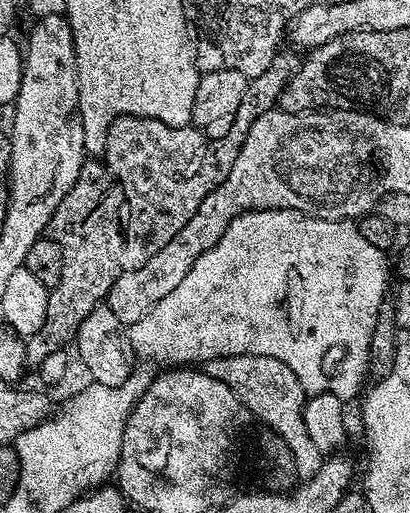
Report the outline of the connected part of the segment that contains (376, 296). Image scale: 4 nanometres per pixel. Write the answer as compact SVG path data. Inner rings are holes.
M247 211L245 215L238 215L228 225L224 237L208 249L200 257L196 257L196 265L188 269L184 281L164 297L154 308L140 321L133 323L128 328L128 338L135 356L142 359L171 359L171 364L182 365L185 359L208 360L216 357L232 357L233 355L267 355L276 357L296 373L300 385L307 393L325 393L334 395L339 401L350 399L358 390L363 390L362 382L368 379L368 368L370 365L370 346L372 345L372 329L376 329L376 317L382 308L386 295L386 258L387 256L376 245L368 245L364 237L358 232L357 226L353 222L340 219L314 219L311 215L305 215L299 211ZM291 267L294 271L302 271L306 267L314 267L316 274L322 278L322 284L315 291L305 291L296 284L282 283L282 278L286 275L286 270Z

